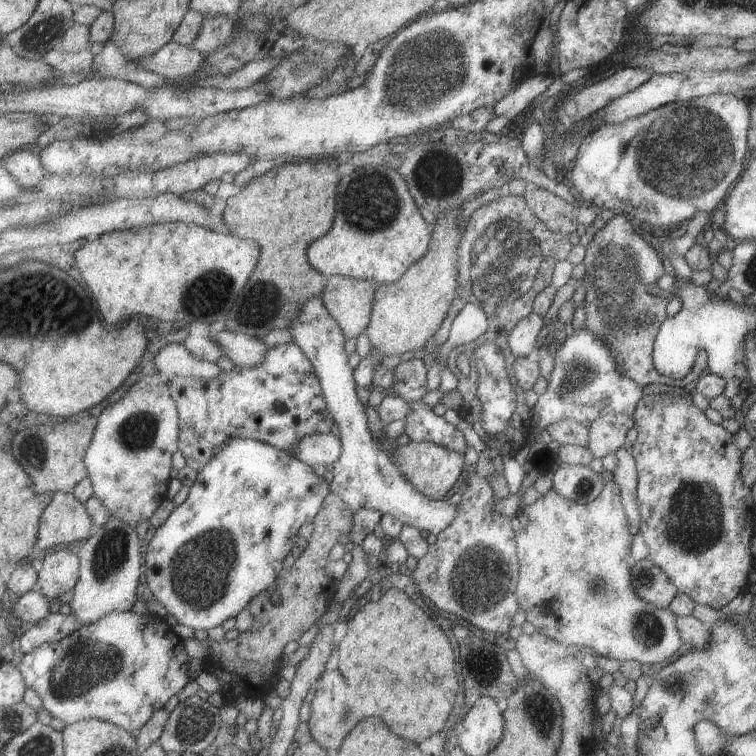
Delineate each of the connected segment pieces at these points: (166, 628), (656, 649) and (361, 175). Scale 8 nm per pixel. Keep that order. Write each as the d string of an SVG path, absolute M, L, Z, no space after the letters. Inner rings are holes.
M112 612L97 622L84 624L79 630L59 642L45 643L23 656L19 668L28 688L37 692L43 706L66 725L87 719L101 719L139 736L152 716L179 694L189 677L189 653L184 638L167 624L165 618L151 613Z
M613 481L606 482L601 489L601 492L587 504L577 504L572 500L564 499L553 487L551 487L545 494L542 494L530 505L525 505L522 511L527 516L527 525L525 528L520 528L514 532L514 539L516 542L516 555L518 556L518 577L516 582L515 596L518 602L519 610L523 610L526 614L526 619L529 624L534 626L535 631L541 634L554 638L558 643L564 645L584 646L594 650L597 655L605 658L613 658L613 660L635 661L641 664L655 664L661 662L665 658L669 658L679 646L682 640L680 639L677 627L674 625L675 615L667 608L656 607L645 602L639 595L636 596L635 589L631 584L631 567L632 559L629 555L631 548L630 526L625 516L624 510L619 501L619 487Z
M355 168L341 179L337 202L333 228L312 242L308 250L310 263L328 277L341 275L389 284L398 281L429 252L432 227L422 215L406 178L396 168Z

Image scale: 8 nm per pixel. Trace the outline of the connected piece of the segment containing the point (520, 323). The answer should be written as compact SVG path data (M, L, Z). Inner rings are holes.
M532 310L528 315L525 315L521 320L518 320L513 327L513 330L506 338L510 351L516 357L526 357L537 340L537 334L541 330L542 316L534 313Z

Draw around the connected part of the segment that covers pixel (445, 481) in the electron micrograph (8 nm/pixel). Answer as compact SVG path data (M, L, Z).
M410 441L404 446L397 447L393 460L402 473L417 487L420 493L425 493L434 501L445 498L449 488L455 484L463 470L463 453L453 451L433 444L433 442Z

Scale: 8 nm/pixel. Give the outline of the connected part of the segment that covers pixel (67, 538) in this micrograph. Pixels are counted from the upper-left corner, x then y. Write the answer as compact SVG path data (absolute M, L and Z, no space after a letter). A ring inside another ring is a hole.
M57 491L53 494L52 503L45 509L40 520L40 535L36 544L36 549L47 550L47 548L63 547L71 542L79 540L89 540L95 532L95 524L92 516L86 507L86 503L81 502L74 493Z

